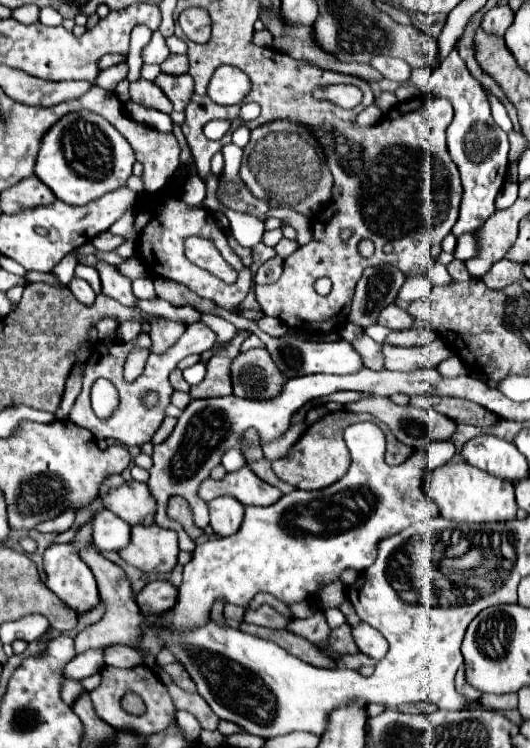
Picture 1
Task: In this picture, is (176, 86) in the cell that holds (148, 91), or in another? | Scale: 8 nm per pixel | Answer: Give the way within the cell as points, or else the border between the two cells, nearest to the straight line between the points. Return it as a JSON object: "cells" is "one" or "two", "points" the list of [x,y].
{"cells":"two","points":[[154,81],[169,98],[174,110]]}

